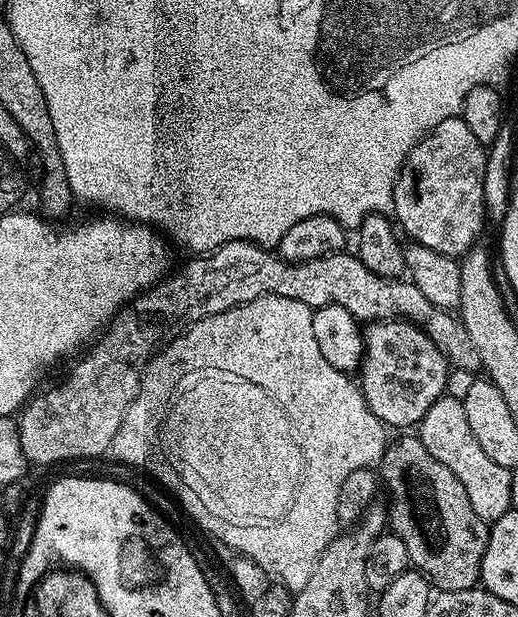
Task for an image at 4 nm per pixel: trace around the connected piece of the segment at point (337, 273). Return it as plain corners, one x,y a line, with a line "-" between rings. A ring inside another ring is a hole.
232,241
220,245
211,253
197,255
189,260
193,261
187,262
182,269
174,268
153,288
144,290
124,306
109,322
104,332
92,342
91,348
84,354
86,357
70,371
66,381
51,386
46,393
38,392
28,398
27,404
16,418
19,443
23,447
26,462
57,465
60,461
81,461
84,457
101,457
104,453
108,454
113,448
113,440
131,403
137,398
137,393
141,389
141,374
145,372
145,367
153,358
153,354
168,345
174,337
185,332
196,321
202,321
211,315
219,315
231,307
239,307
243,303
251,303
251,299
267,295
299,299
299,303
307,303
312,310
327,307
329,304
339,304
361,323
398,319
413,321
443,351
443,355
454,370
482,368
479,351
475,349
475,343
471,341
467,327
456,312
440,309
435,303
431,303
431,299
427,299
427,295
423,295
423,291
414,285
412,280
375,275
375,271
368,269
352,252
342,251
319,259
295,263
283,260
272,248
257,245
254,241

